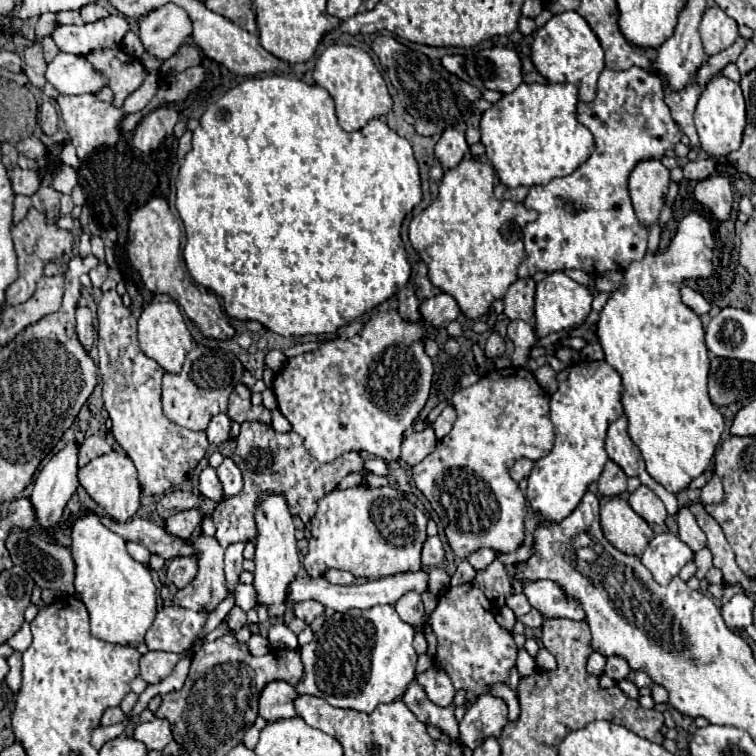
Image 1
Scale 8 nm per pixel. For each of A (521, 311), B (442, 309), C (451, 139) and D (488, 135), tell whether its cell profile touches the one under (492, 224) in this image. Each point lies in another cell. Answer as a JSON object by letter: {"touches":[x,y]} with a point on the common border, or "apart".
{"A":{"touches":[508,287]},"B":{"touches":[453,297]},"C":{"touches":[457,164]},"D":{"touches":[491,165]}}

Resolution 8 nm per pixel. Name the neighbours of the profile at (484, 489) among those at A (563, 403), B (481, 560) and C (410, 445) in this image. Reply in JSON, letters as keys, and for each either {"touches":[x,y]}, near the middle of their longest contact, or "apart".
{"A":{"touches":[553,431]},"B":{"touches":[482,547]},"C":{"touches":[425,456]}}

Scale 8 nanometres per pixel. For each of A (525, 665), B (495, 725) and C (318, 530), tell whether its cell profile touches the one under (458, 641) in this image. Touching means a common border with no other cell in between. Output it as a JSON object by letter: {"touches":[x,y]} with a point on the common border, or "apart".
{"A":{"touches":[516,657]},"B":{"touches":[477,698]},"C":"apart"}

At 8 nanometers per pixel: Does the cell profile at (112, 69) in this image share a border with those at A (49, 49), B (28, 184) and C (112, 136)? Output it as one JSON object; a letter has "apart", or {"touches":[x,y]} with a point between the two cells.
{"A":"apart","B":"apart","C":{"touches":[131,94]}}

